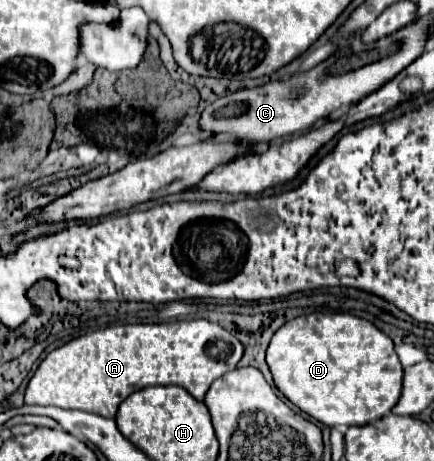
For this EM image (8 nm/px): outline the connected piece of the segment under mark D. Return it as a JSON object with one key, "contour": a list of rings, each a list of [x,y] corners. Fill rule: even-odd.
{"contour":[[[316,311],[284,323],[268,345],[266,363],[272,371],[276,387],[298,409],[330,427],[366,425],[376,421],[390,413],[402,393],[402,365],[392,339],[378,331],[370,321],[342,311]]]}

